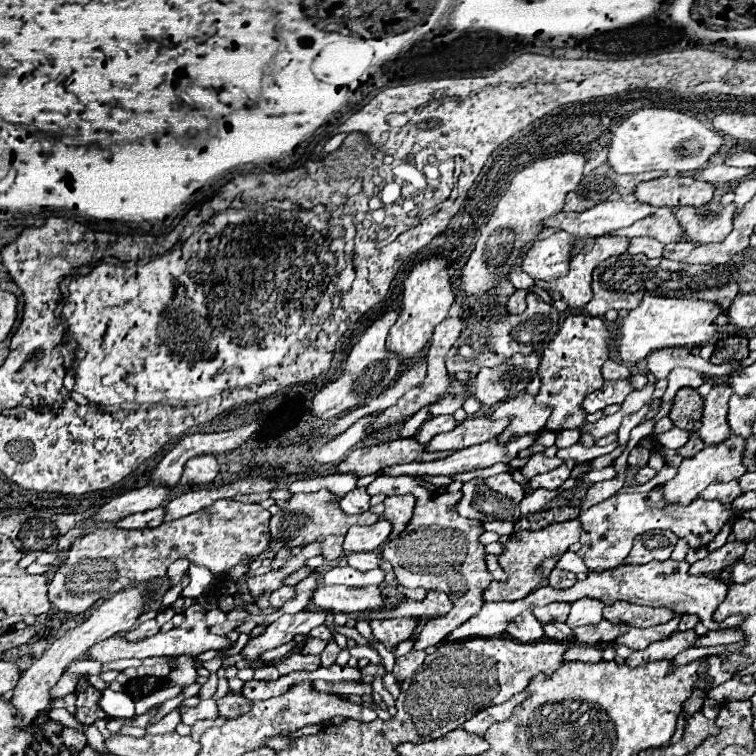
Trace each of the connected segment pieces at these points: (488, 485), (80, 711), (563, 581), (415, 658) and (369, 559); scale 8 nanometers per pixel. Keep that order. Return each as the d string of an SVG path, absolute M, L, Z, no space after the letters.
M500 473L488 479L472 479L462 487L462 499L456 511L468 519L484 521L518 521L522 487L510 473Z
M80 677L78 679L78 683L76 683L76 713L74 713L74 717L82 725L92 725L98 719L108 719L108 715L98 705L100 697L102 697L102 691L96 691L88 683L88 677Z
M554 569L552 575L548 577L548 585L554 589L568 589L576 583L576 575L570 571L562 571L562 569Z
M412 651L408 655L402 655L396 659L396 665L394 665L394 675L404 681L408 679L408 675L414 675L414 671L424 663L426 659L426 651Z
M350 553L350 555L346 555L346 561L350 567L354 567L358 571L370 571L370 569L380 567L376 553Z

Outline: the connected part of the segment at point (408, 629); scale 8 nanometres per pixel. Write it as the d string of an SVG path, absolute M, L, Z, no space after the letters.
M388 619L388 621L370 621L372 635L388 651L394 651L398 643L412 637L418 627L418 619Z

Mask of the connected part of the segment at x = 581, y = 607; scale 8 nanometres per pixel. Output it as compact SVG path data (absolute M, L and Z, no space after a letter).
M578 599L572 603L572 609L570 609L566 623L570 627L600 623L602 621L602 609L604 609L604 603L600 603L598 599Z

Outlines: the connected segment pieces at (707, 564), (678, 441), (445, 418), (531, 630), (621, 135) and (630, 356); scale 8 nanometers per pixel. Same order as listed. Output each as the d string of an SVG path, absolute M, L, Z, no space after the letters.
M742 541L726 543L726 545L720 547L718 551L712 551L714 557L712 557L712 553L708 553L708 559L696 561L696 563L690 567L690 571L692 571L694 575L698 575L698 573L718 573L718 571L722 571L722 569L726 569L726 567L732 567L736 561L740 561L742 555L744 555L744 551L746 551L746 545L744 545Z
M672 427L668 433L664 435L656 435L656 441L660 441L665 448L678 449L688 441L692 432Z
M440 415L440 417L426 419L426 421L422 423L422 427L418 429L418 433L416 433L416 441L426 445L434 435L452 431L454 427L456 427L456 423L454 423L454 417L452 417L452 415Z
M524 611L516 619L512 619L506 627L506 633L512 635L514 639L518 639L520 643L534 643L534 641L540 641L544 637L542 625L534 617L532 611Z
M640 109L630 115L616 131L610 143L608 163L616 173L642 173L664 169L672 175L700 171L710 157L720 149L722 137L704 127L698 119L676 109Z
M646 295L636 309L632 309L620 325L618 357L622 361L642 361L656 349L664 347L702 347L716 335L714 319L722 309L712 301L692 301L692 299L668 299Z

